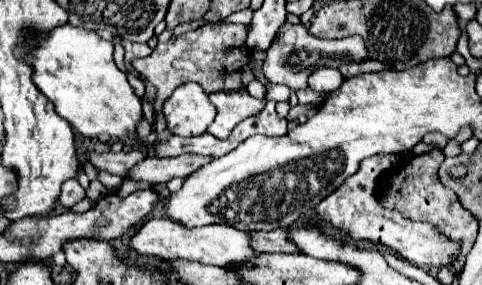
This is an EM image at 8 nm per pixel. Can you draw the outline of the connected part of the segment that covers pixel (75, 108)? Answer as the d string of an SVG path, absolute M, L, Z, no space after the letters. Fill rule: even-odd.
M64 25L56 27L34 51L18 47L16 57L34 65L34 83L80 137L96 139L108 133L112 139L124 143L136 137L138 123L142 121L142 99L134 93L126 75L116 67L112 51L114 45L98 37L98 33Z

